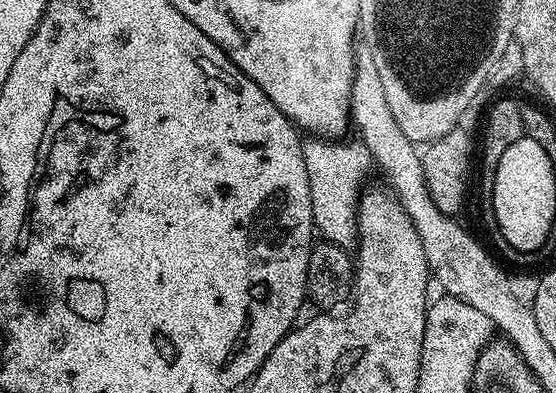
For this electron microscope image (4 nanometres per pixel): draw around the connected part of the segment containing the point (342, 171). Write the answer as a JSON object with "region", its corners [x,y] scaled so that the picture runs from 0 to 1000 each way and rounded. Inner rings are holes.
{"region":[[[552,349],[545,354],[545,397],[549,399],[549,440],[556,440],[556,511],[563,522],[563,562],[567,565],[567,585],[590,618],[603,618],[608,628],[626,634],[637,631],[642,618],[642,560],[646,552],[646,509],[649,504],[649,478],[655,473],[653,453],[671,433],[671,407],[664,379],[651,359],[640,364],[617,364],[624,359],[604,359],[601,354],[585,354],[579,349]]]}

